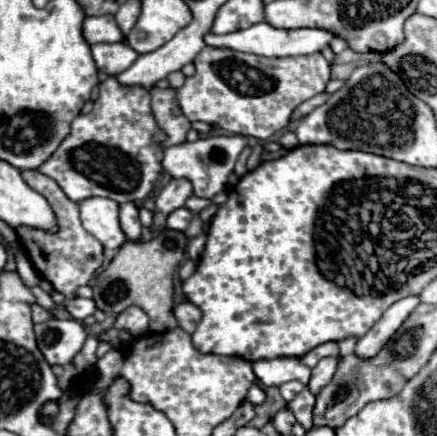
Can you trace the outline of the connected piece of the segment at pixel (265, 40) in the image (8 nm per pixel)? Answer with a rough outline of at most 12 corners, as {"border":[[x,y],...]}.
{"border":[[262,21],[206,45],[264,57],[320,53],[334,33],[276,29]]}

